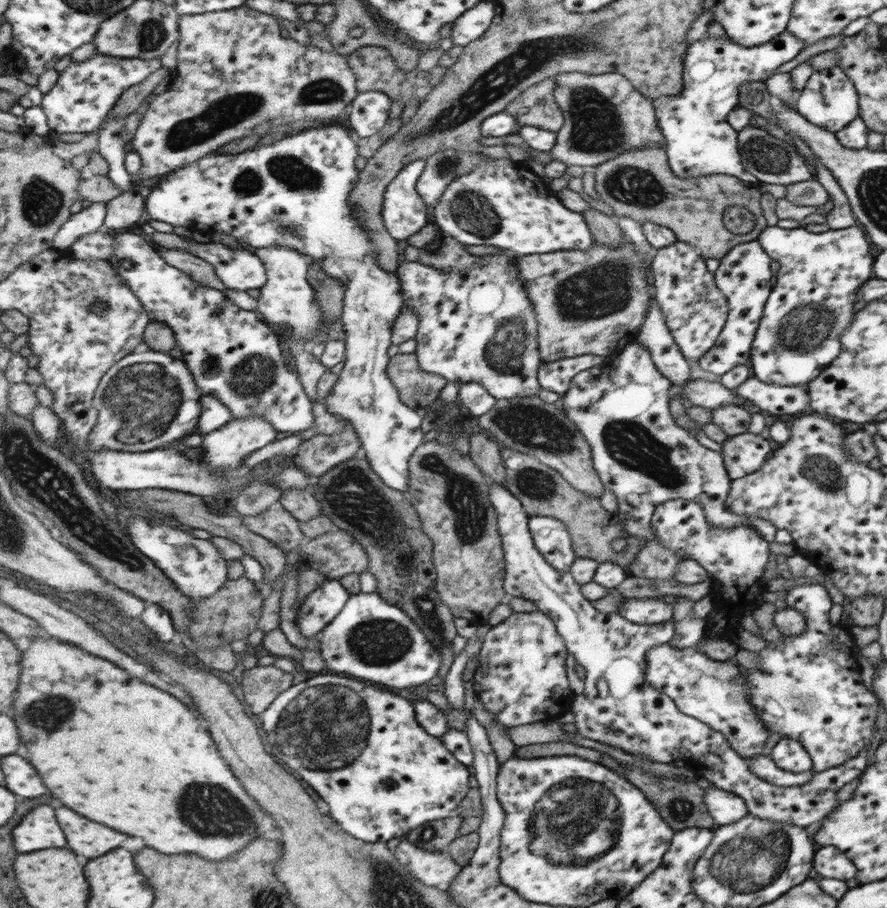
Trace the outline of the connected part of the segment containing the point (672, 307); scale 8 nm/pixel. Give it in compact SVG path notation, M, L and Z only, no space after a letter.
M677 240L671 246L656 250L650 268L655 284L655 299L666 317L666 325L674 341L686 359L699 359L714 345L726 323L726 314L730 314L730 308L724 304L722 308L718 306L718 298L724 300L725 296L716 288L714 276L708 274L698 250L687 242Z

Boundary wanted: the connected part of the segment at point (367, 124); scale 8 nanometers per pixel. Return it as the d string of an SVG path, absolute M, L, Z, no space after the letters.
M379 91L360 92L355 101L350 128L356 137L370 138L385 128L389 120L391 99Z

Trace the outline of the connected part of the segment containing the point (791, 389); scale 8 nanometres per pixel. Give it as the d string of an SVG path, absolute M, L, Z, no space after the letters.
M749 377L737 390L738 396L751 400L763 413L780 416L796 414L810 408L810 395L806 385L779 386L766 384Z

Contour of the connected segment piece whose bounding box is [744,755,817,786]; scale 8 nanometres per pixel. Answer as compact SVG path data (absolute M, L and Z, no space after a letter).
M765 755L744 758L744 761L748 763L748 767L754 775L780 786L802 786L802 784L810 782L812 774L817 773L813 768L810 771L798 773L786 771L786 769L778 767L772 758Z

